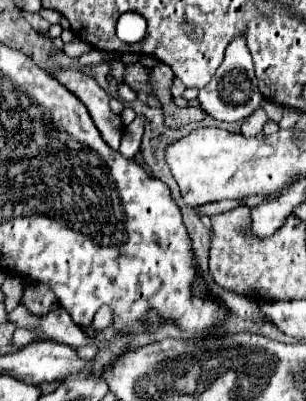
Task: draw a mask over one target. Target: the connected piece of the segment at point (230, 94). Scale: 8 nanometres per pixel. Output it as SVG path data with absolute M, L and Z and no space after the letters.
M237 37L227 47L225 61L219 65L219 69L213 75L213 79L209 81L209 85L199 91L201 109L205 109L207 115L211 115L219 121L235 123L235 121L243 121L243 119L251 117L261 107L261 101L263 101L263 97L257 89L257 77L255 77L255 71L253 71L251 53L247 51L245 41Z

